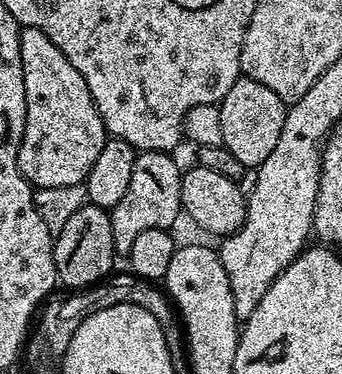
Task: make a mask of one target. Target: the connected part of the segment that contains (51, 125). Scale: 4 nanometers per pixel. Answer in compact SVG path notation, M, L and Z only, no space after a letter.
M23 27L20 32L22 76L26 84L26 128L18 148L18 168L33 188L62 188L87 179L98 152L106 141L104 121L82 80L82 72L62 56L58 44L38 32Z

